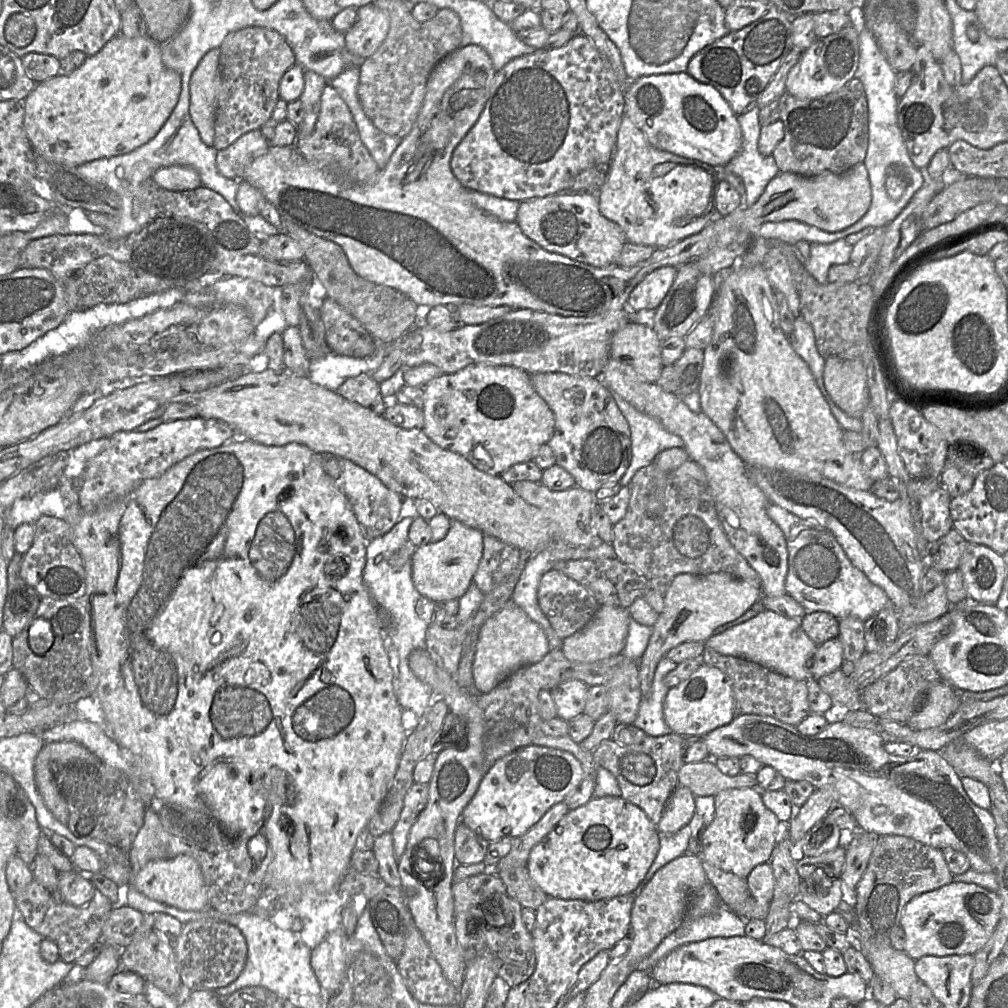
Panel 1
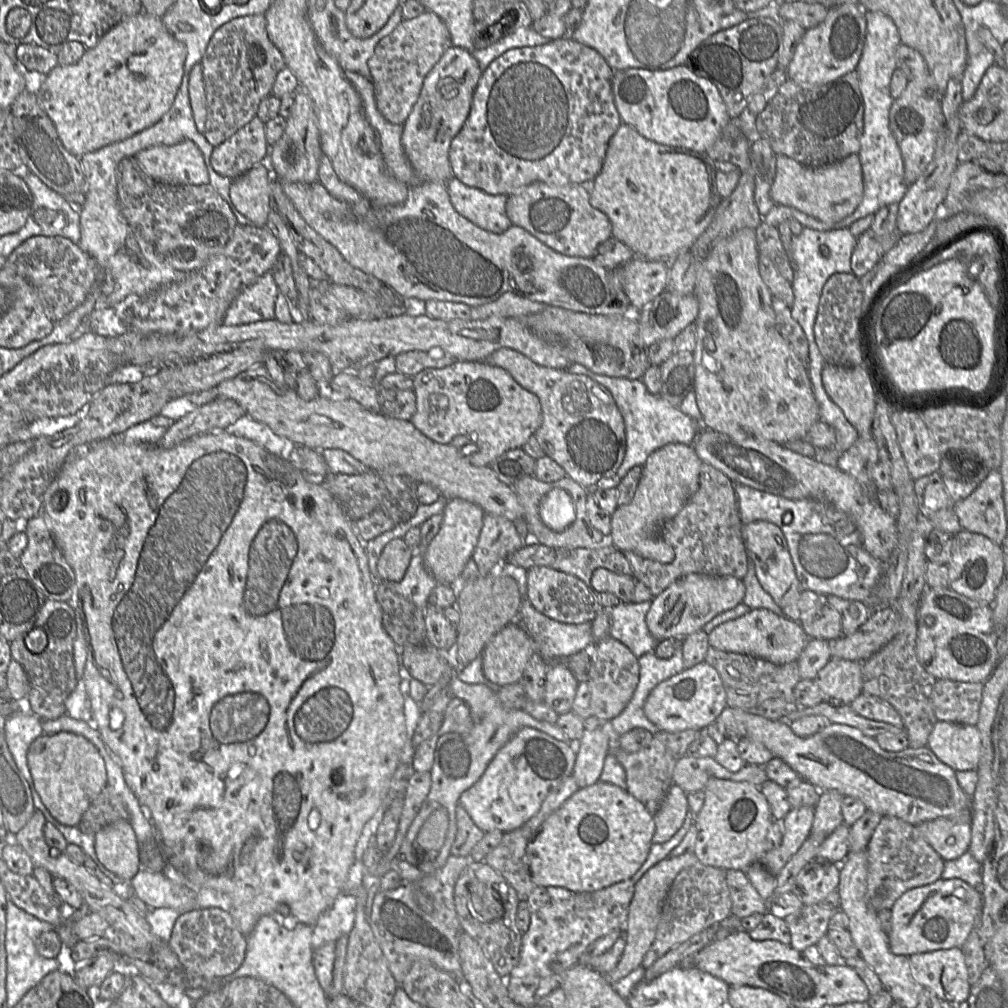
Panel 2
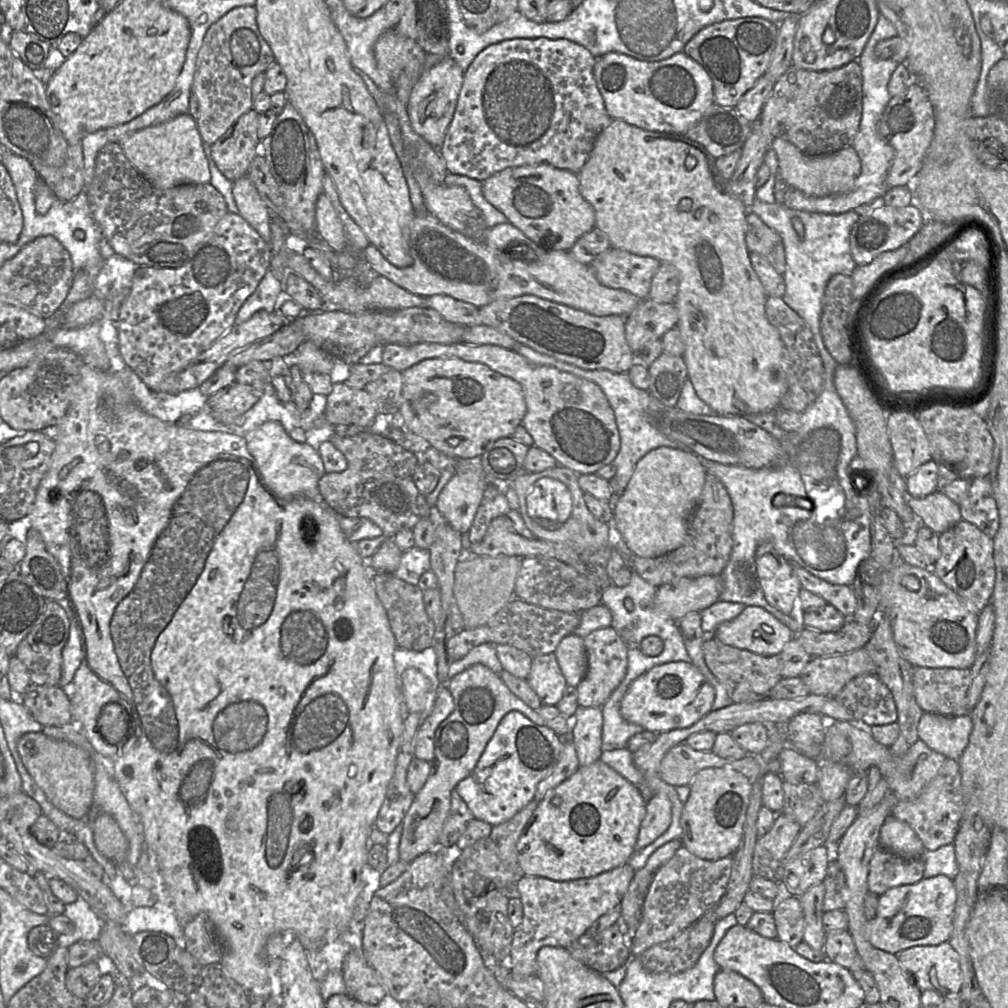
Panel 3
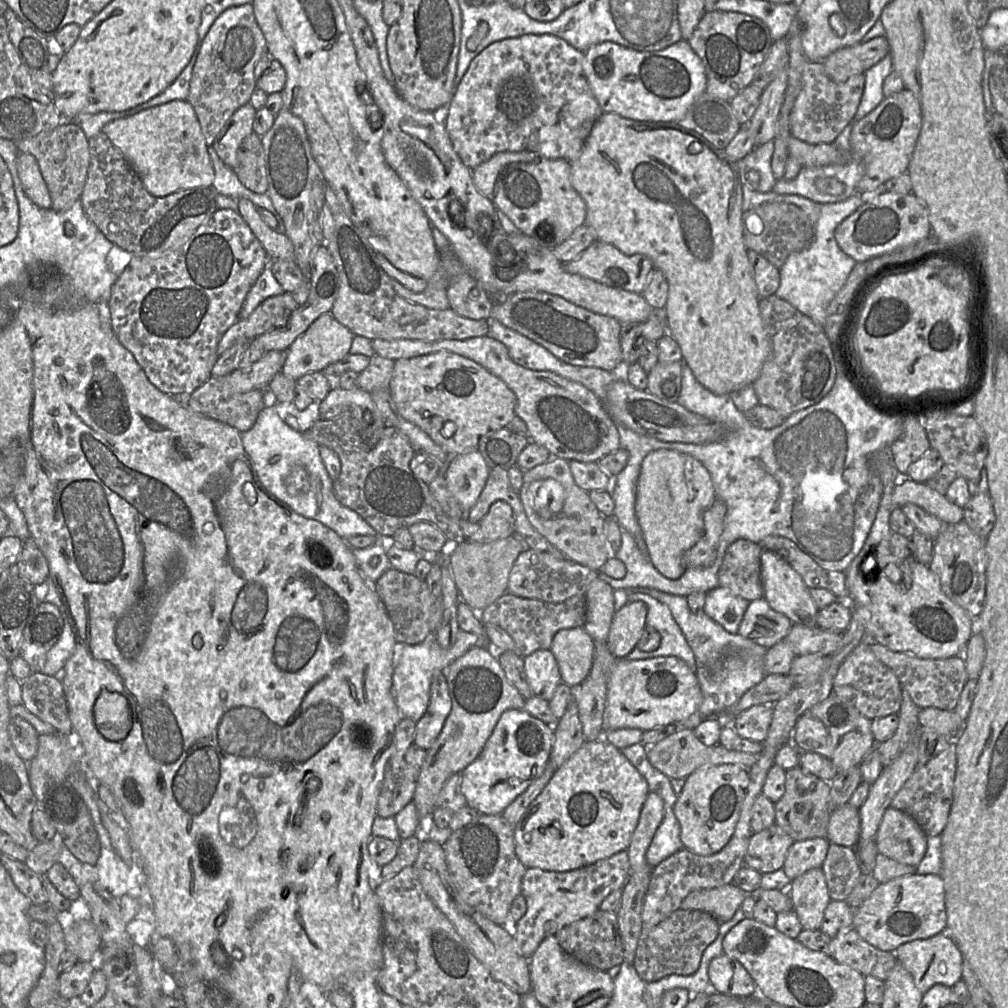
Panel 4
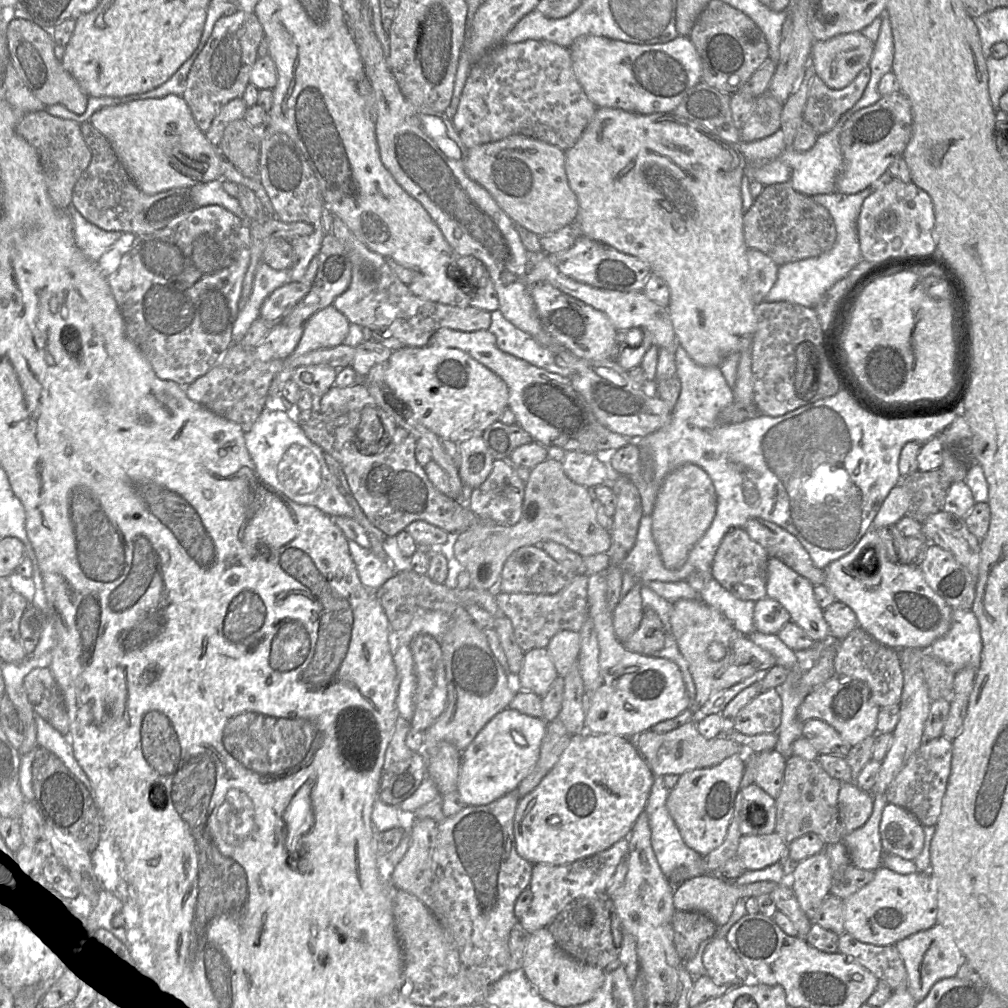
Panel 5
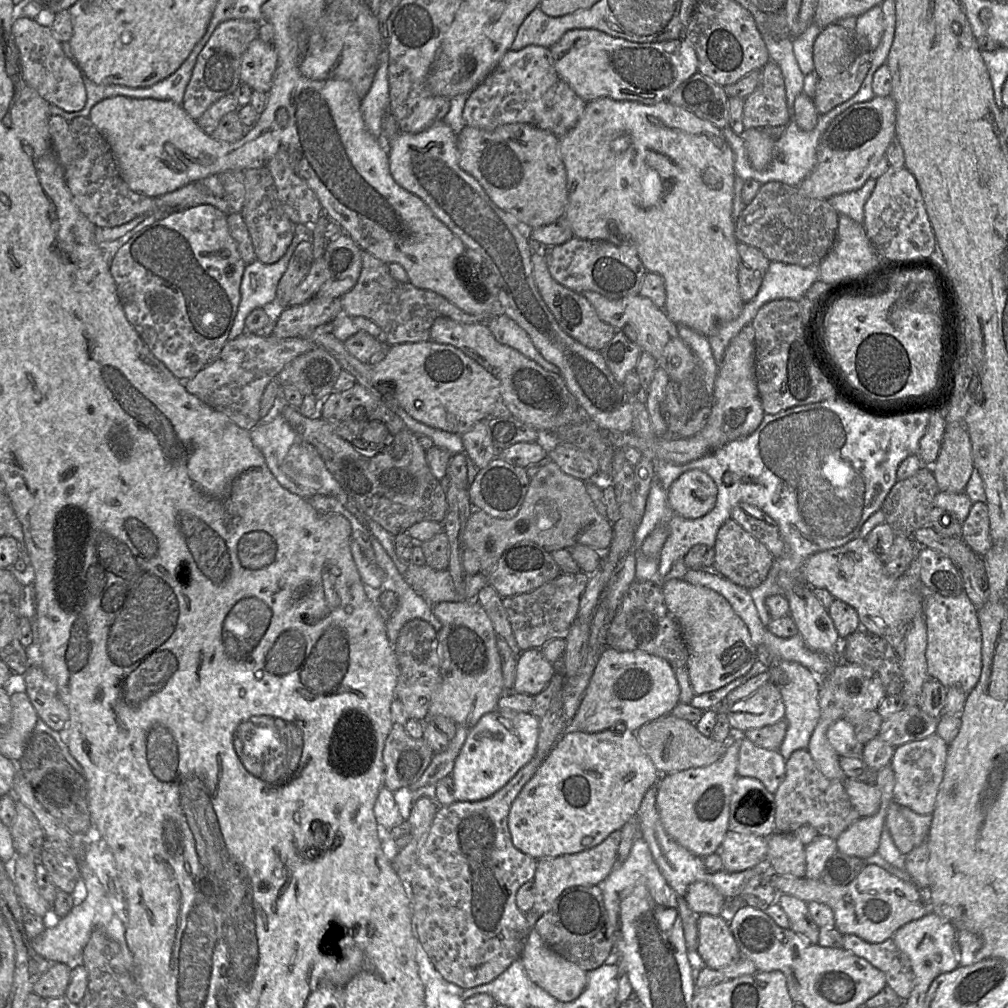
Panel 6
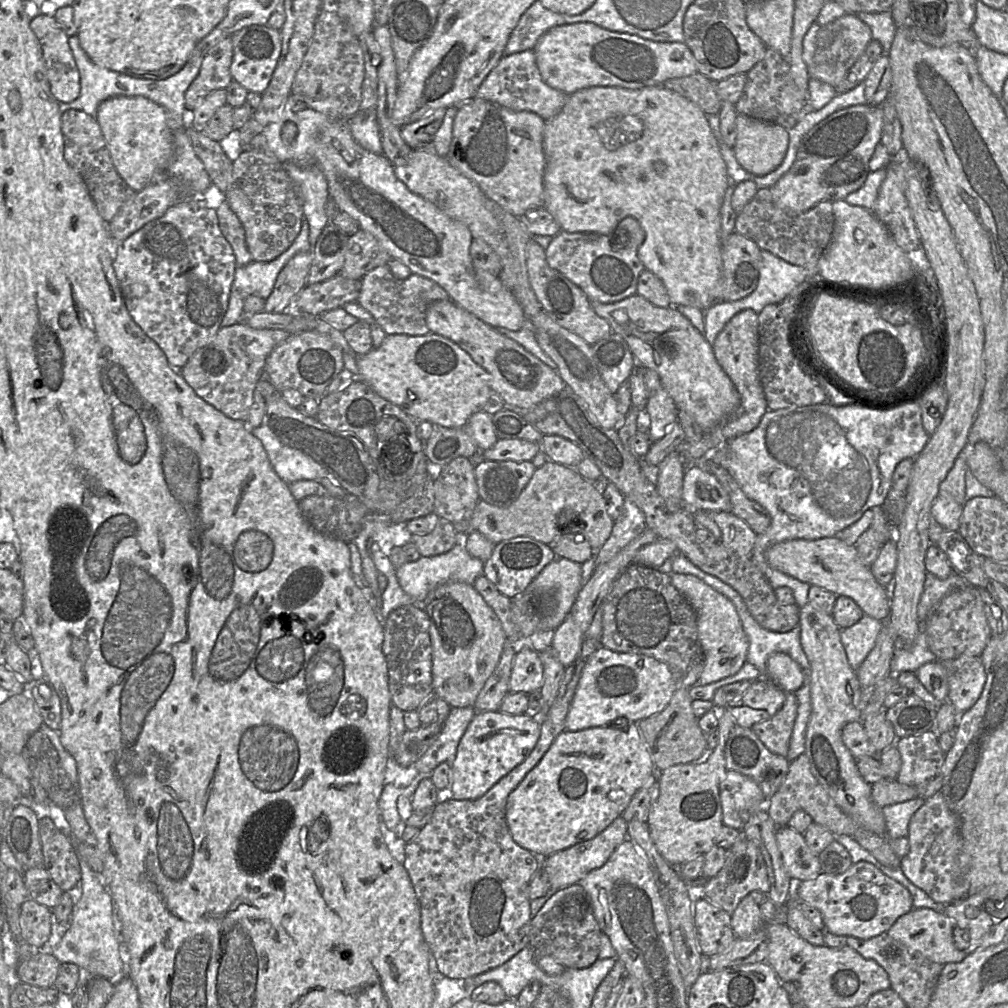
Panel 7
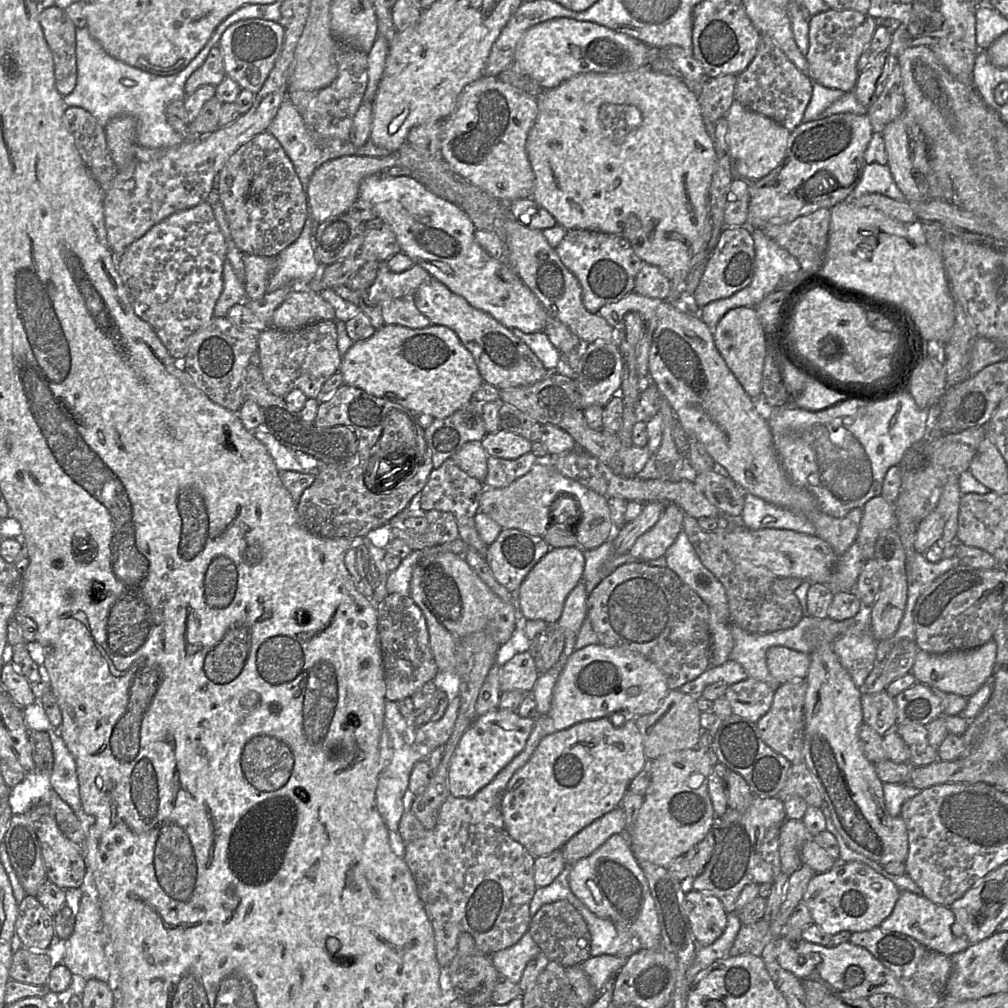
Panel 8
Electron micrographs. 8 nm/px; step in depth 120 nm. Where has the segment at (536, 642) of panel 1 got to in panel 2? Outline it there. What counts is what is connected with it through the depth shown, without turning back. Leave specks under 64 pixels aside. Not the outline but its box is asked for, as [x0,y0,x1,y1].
[483,622,537,687]

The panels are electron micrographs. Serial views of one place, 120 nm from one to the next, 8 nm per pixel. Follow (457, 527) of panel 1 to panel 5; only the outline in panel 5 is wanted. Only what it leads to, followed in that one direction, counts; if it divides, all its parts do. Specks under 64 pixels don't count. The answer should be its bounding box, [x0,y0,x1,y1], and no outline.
[458,436,494,487]

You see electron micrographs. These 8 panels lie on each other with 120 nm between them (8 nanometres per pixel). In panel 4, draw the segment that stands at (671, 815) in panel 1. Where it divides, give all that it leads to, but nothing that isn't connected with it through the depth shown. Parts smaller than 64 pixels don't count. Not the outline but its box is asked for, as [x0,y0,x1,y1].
[627,792,663,874]

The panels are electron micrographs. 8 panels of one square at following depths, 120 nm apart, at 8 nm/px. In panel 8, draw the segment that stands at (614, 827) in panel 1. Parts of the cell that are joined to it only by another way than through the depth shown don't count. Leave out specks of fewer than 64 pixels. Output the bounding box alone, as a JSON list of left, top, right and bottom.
[502,715,648,858]

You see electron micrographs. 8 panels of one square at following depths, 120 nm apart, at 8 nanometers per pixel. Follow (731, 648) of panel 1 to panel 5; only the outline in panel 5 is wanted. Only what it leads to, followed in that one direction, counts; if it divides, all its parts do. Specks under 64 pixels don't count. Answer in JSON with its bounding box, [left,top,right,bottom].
[754,596,790,635]

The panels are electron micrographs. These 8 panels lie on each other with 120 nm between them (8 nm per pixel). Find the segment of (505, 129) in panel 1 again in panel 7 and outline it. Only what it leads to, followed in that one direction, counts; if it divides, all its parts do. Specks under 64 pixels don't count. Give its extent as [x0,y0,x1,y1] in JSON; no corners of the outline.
[475,50,569,120]

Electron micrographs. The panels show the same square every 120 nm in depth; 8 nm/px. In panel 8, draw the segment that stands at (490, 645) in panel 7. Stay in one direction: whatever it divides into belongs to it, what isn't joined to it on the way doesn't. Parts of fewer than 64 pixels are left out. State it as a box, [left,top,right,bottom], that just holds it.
[410,552,520,672]

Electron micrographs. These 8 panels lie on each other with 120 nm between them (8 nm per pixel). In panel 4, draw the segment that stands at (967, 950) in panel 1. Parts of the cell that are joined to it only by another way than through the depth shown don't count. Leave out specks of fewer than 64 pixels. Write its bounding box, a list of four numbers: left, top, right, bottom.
[852,873,946,952]

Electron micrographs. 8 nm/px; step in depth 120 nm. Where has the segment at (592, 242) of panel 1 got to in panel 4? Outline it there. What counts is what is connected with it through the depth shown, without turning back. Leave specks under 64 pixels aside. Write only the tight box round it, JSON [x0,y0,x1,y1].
[472,151,587,249]

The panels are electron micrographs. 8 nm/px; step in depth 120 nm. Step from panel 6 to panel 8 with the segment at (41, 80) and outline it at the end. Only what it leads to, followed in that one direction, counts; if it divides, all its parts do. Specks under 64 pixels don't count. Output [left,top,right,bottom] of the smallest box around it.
[39,6,77,97]

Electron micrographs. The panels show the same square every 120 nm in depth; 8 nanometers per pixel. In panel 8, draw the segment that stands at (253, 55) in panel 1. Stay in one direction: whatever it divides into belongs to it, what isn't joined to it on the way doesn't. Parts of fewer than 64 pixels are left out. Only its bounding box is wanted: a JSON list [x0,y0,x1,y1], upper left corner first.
[185,44,226,95]

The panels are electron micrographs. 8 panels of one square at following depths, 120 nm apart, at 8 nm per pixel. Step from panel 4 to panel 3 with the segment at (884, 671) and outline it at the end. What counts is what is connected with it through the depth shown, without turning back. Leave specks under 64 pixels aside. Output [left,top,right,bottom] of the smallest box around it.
[835,673,897,727]

